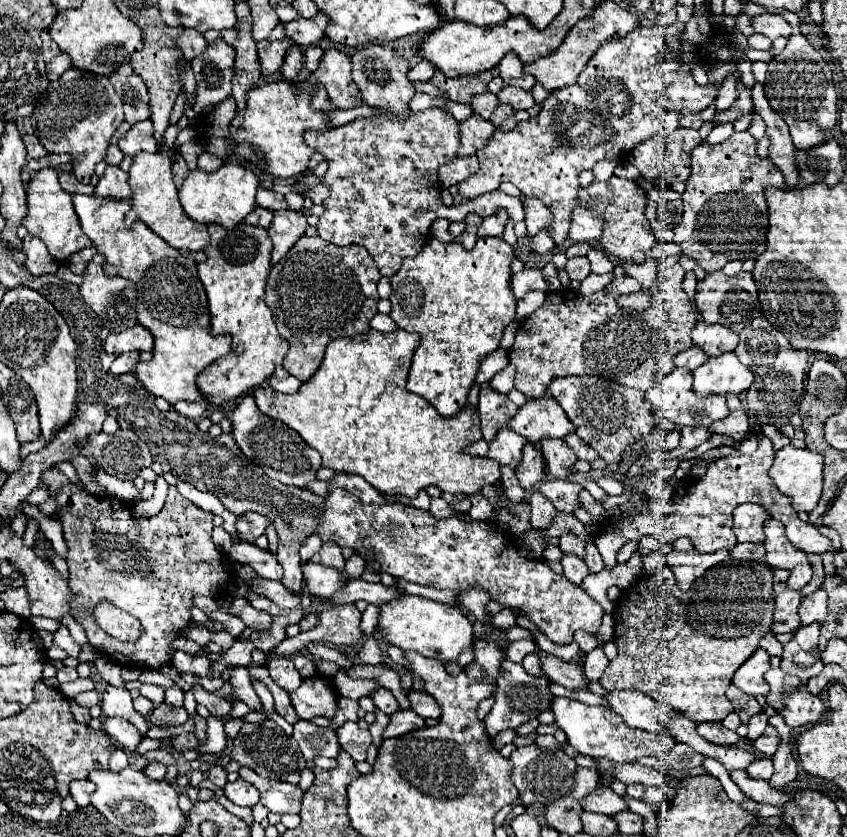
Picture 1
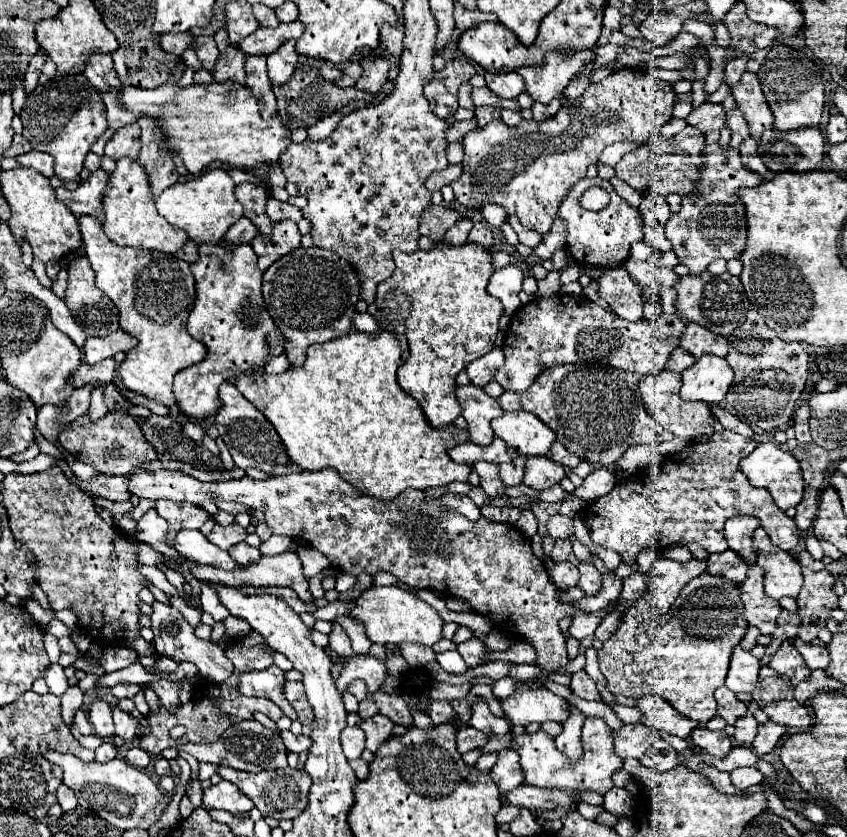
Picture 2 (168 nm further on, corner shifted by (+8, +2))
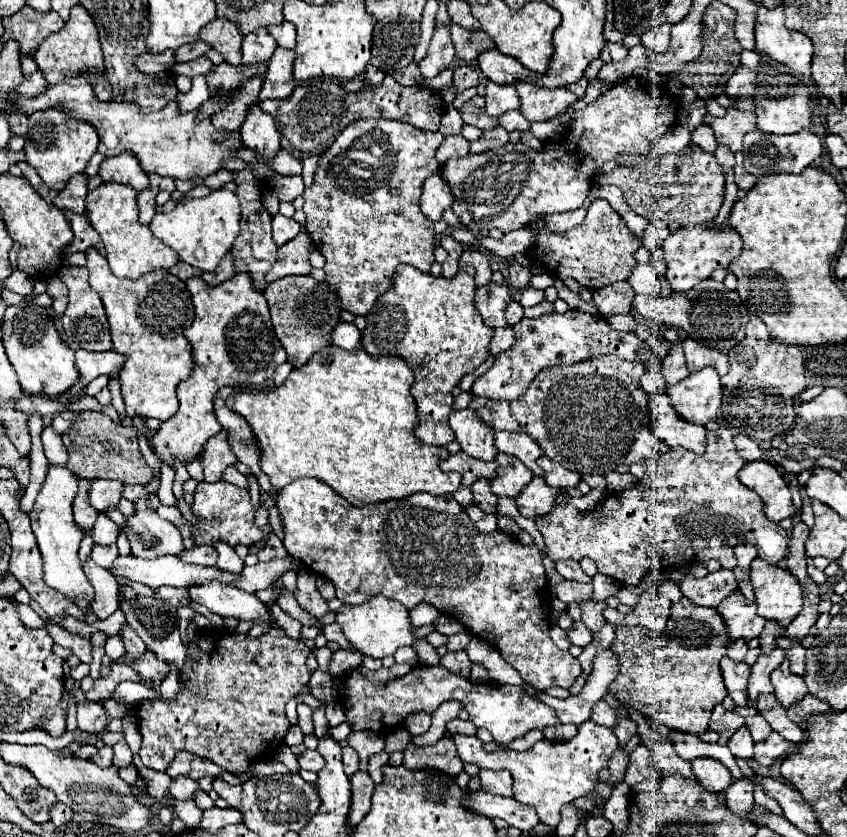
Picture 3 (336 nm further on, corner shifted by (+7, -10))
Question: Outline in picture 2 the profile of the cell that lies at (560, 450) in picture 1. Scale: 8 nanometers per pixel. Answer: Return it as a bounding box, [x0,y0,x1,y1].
[523,458,565,490]

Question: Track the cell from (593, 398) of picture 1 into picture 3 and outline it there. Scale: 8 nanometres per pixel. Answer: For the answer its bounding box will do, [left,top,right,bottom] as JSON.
[478,356,670,474]

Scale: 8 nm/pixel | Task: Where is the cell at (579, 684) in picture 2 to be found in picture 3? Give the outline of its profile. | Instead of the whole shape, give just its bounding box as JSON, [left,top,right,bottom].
[592,700,616,728]

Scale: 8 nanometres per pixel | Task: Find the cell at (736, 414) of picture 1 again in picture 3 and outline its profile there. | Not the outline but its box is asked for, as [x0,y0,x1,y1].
[734,434,762,462]

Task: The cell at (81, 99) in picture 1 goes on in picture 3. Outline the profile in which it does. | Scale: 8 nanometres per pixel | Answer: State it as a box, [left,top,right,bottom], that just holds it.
[24,106,98,192]

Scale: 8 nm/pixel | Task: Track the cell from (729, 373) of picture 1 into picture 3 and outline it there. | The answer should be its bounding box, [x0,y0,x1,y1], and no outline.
[668,366,722,424]

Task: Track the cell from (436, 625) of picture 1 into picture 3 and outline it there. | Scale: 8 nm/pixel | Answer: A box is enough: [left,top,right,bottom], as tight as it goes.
[336,596,418,658]

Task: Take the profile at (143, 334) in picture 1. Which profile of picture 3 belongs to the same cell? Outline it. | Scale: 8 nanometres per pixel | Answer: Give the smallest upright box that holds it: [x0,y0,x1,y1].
[70,350,124,396]

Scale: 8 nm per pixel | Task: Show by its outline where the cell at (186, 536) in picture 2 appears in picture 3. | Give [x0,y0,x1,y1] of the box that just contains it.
[122,500,184,560]

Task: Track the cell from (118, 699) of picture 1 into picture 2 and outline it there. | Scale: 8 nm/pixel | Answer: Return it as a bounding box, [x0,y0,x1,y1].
[113,706,137,744]

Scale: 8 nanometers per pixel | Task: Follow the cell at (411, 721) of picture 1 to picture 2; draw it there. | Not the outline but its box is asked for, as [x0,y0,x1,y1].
[361,714,395,754]

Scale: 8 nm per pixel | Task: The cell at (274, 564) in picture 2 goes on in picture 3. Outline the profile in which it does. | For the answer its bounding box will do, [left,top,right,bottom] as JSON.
[112,556,240,588]

